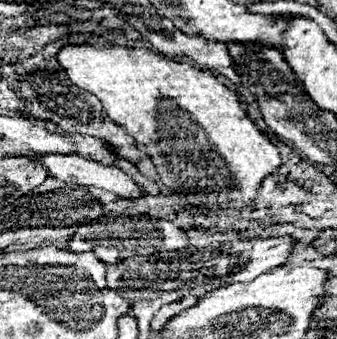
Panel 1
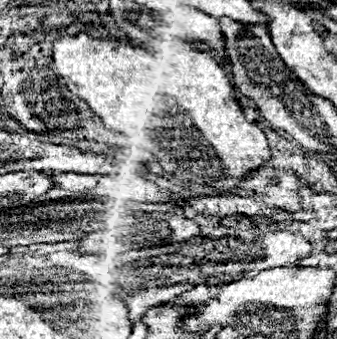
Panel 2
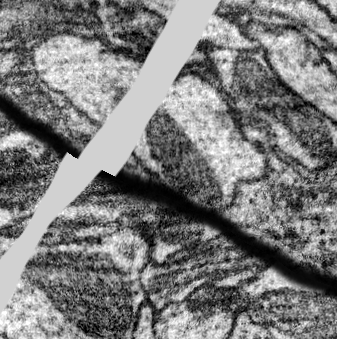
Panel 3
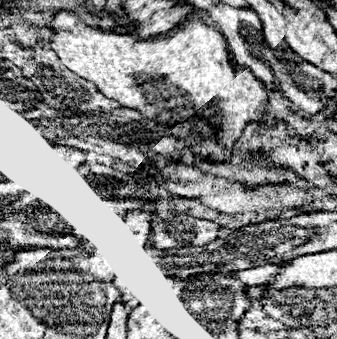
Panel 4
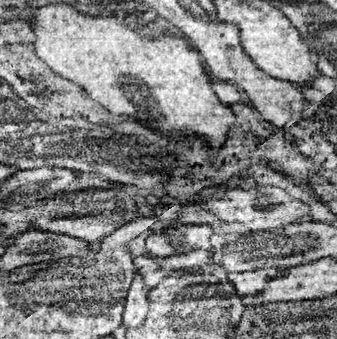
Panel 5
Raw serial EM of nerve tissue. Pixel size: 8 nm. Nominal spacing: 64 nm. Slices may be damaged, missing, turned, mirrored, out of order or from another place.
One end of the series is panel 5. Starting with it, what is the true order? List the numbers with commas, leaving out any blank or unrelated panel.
5, 4, 3, 2, 1

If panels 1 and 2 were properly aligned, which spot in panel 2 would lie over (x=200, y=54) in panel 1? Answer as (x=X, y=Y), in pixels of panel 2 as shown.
(x=203, y=41)

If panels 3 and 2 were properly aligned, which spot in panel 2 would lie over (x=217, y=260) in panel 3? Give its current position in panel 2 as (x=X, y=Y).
(x=202, y=264)

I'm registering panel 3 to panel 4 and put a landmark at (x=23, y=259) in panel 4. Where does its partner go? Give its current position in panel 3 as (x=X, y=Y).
(x=62, y=225)

